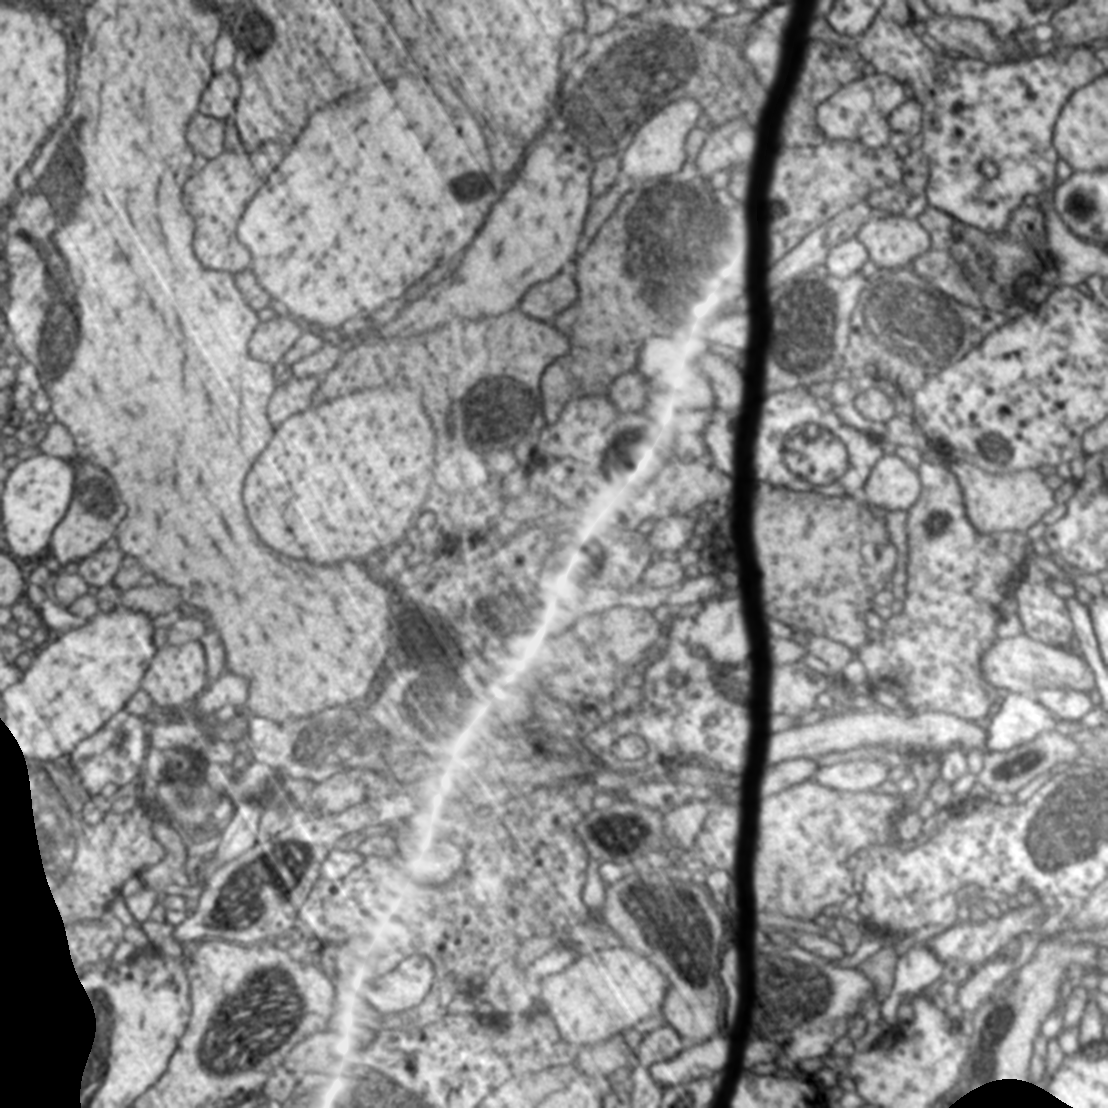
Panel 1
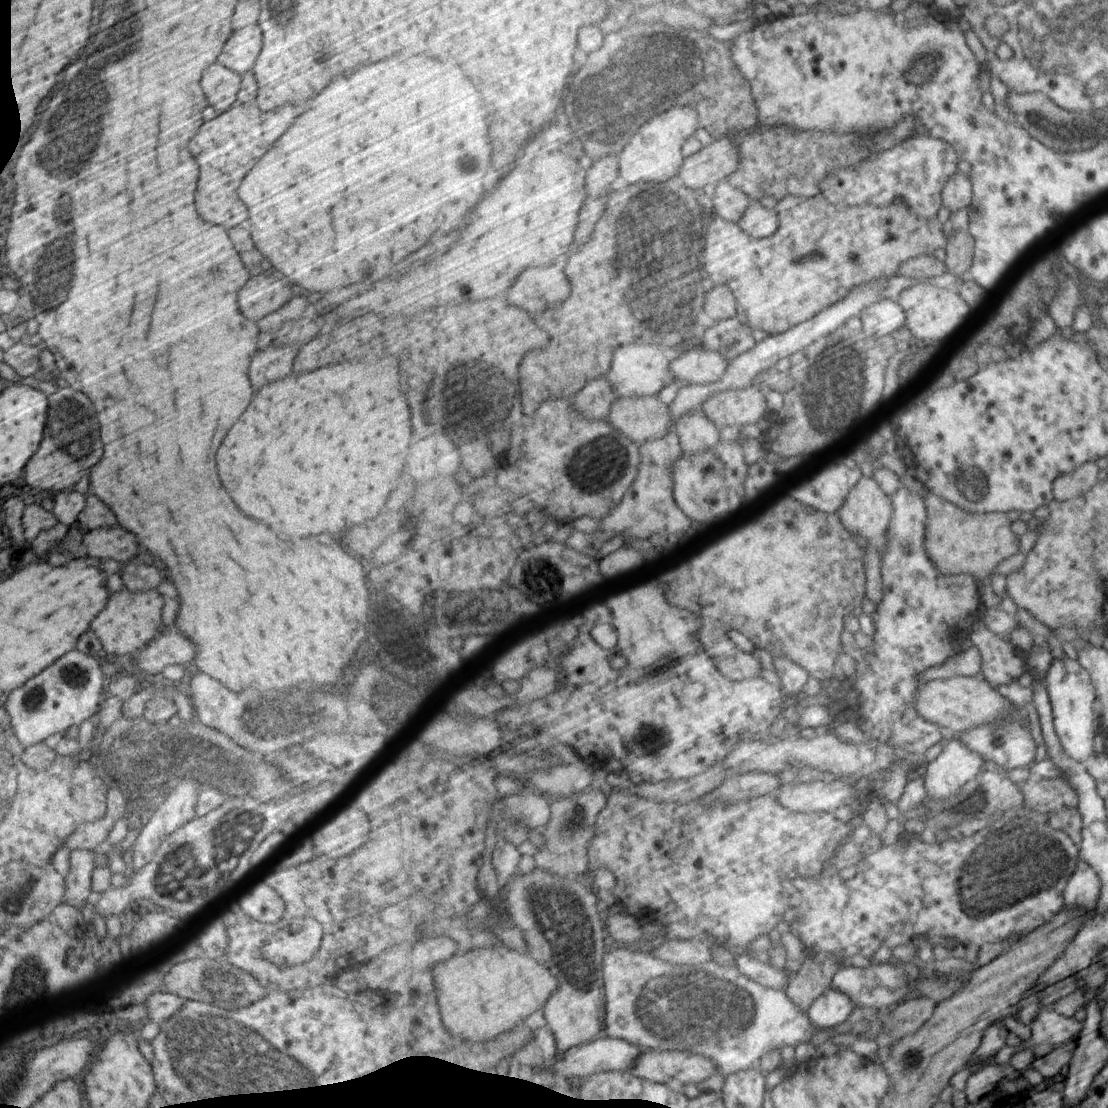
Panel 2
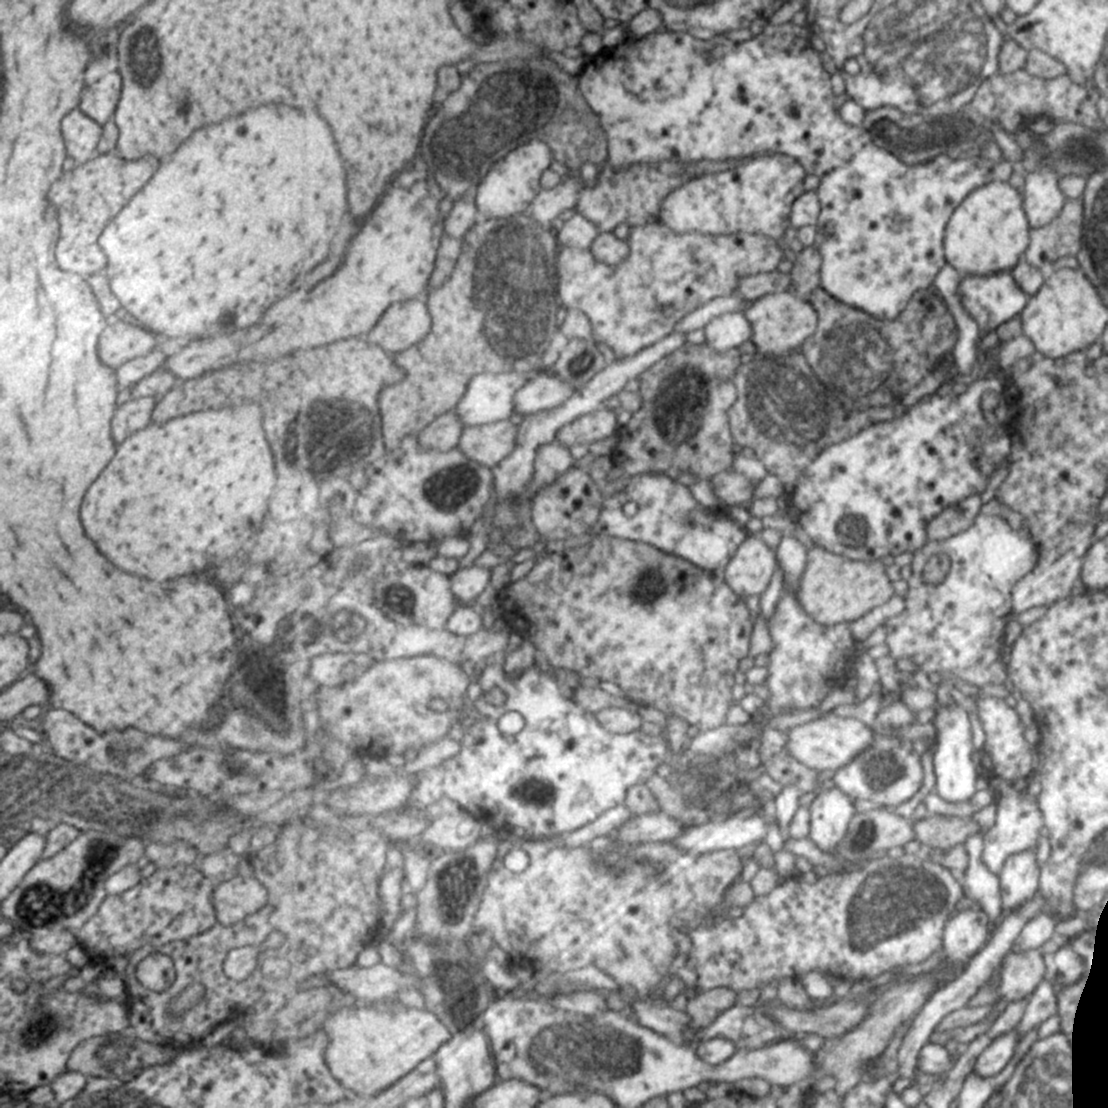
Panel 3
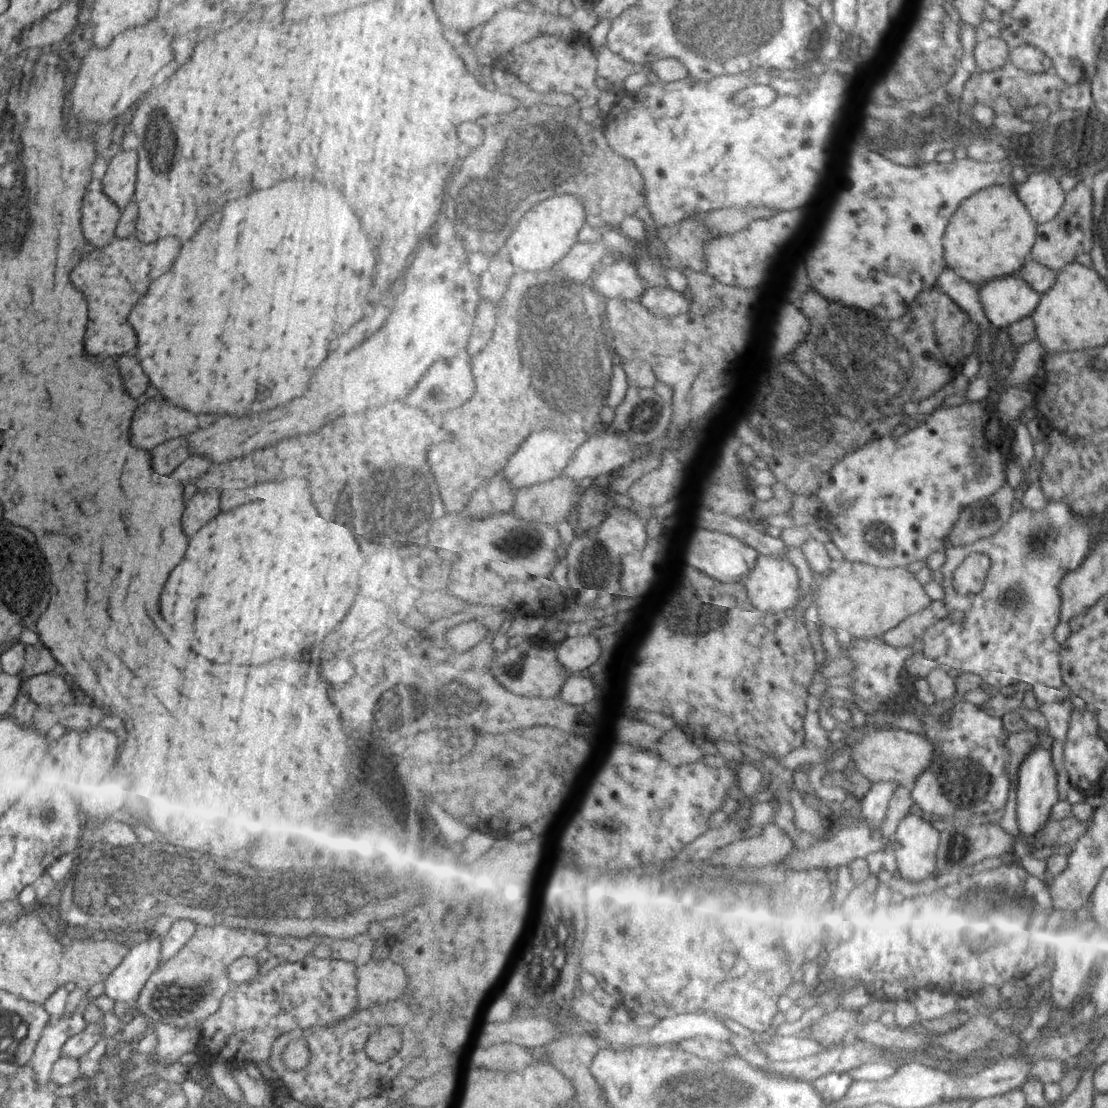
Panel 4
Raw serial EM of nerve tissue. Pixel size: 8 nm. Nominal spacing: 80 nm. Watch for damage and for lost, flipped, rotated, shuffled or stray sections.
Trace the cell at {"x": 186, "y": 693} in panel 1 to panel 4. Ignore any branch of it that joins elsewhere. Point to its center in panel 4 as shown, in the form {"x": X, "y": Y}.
{"x": 79, "y": 760}

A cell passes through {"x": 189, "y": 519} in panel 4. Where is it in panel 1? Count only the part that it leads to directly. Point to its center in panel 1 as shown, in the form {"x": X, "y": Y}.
{"x": 293, "y": 398}

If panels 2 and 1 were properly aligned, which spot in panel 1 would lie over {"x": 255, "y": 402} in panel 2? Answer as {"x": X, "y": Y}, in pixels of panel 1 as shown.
{"x": 274, "y": 447}

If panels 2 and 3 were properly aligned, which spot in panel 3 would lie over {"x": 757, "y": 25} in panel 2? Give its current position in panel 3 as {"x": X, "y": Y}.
{"x": 612, "y": 54}

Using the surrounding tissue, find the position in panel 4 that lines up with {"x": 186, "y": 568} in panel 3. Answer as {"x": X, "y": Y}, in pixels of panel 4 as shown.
{"x": 276, "y": 647}

